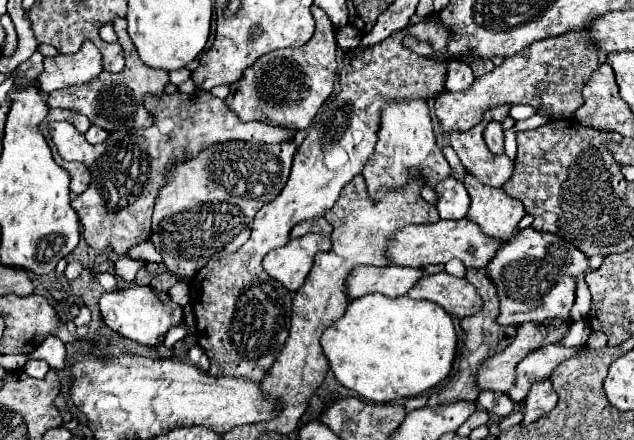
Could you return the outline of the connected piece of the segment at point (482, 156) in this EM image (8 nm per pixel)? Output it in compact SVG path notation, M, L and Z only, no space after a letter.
M512 104L492 108L484 114L484 120L480 122L480 126L468 132L452 132L450 136L450 146L454 148L454 152L466 166L466 170L486 186L500 188L512 176L514 162L508 156L492 156L492 152L488 152L482 138L486 124L492 120L502 122L508 116L510 108Z

